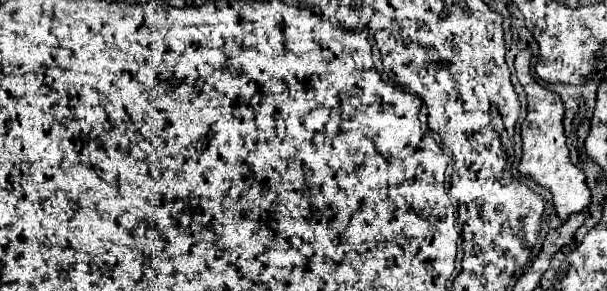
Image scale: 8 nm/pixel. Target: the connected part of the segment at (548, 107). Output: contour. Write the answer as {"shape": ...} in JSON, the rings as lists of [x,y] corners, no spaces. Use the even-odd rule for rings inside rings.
{"shape":[[[519,51],[515,55],[515,75],[525,89],[527,95],[527,117],[521,123],[521,137],[523,137],[523,157],[519,163],[519,171],[523,175],[531,175],[543,189],[551,191],[555,201],[555,211],[561,221],[567,221],[569,215],[581,213],[591,203],[591,191],[585,183],[585,173],[575,167],[569,159],[569,149],[565,145],[563,133],[563,115],[565,107],[561,97],[545,87],[541,87],[531,75],[531,53]]]}

